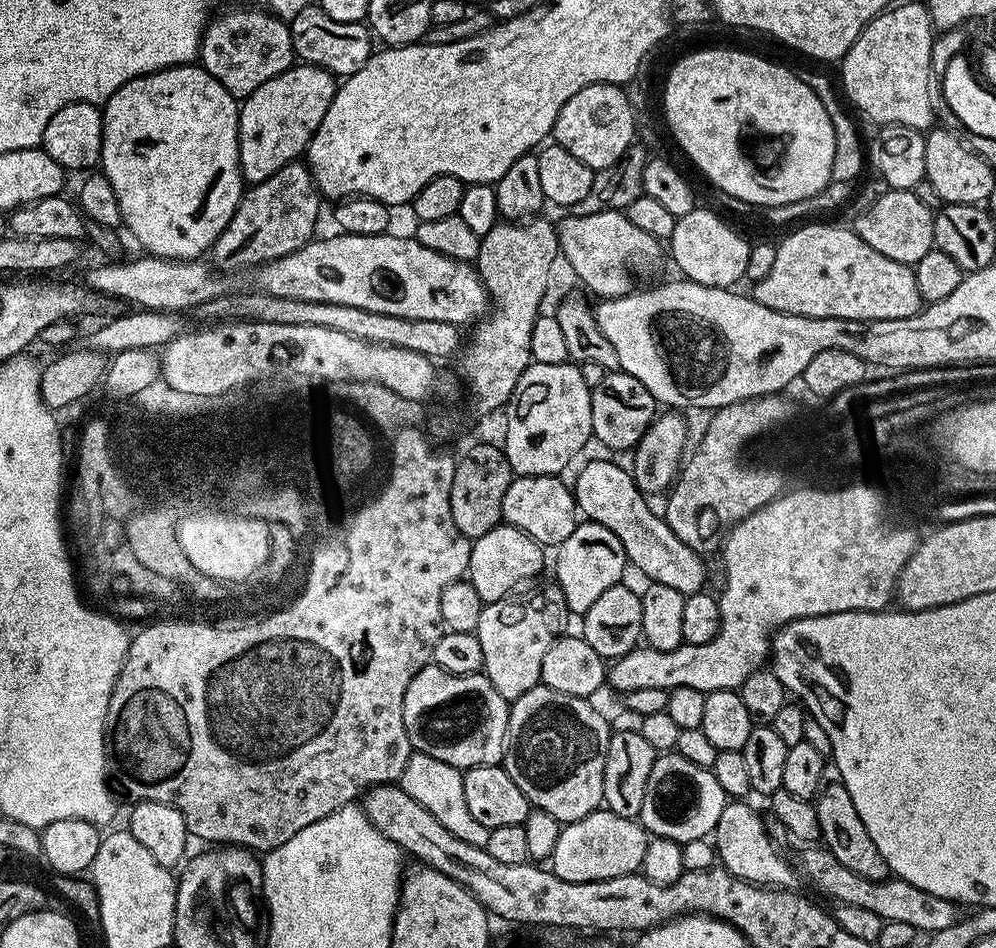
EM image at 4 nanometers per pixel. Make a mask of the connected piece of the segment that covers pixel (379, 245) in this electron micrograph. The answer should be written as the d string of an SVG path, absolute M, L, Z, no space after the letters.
M335 234L325 240L313 238L298 250L277 260L257 264L247 273L247 287L253 292L265 292L274 298L294 298L302 302L330 302L342 306L358 306L374 314L386 314L411 320L450 322L457 326L471 325L489 311L490 301L484 283L475 267L467 260L446 258L430 246L422 246L411 235L346 236Z

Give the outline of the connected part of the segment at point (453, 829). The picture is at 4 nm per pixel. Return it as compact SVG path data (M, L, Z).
M413 751L398 783L406 790L406 794L410 794L410 798L422 802L422 806L426 806L426 810L430 810L430 814L434 814L434 818L438 818L438 822L442 822L442 826L450 830L450 834L462 838L462 842L470 842L474 846L483 848L490 829L474 822L470 810L466 810L466 794L462 794L463 781L461 769L446 762L438 762L438 758L430 758L430 754Z

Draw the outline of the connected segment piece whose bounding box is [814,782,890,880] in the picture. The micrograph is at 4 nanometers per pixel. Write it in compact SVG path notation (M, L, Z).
M825 783L815 797L814 807L816 820L820 824L819 839L822 841L823 847L827 848L830 854L834 854L834 858L838 858L838 862L842 862L842 866L854 870L854 874L858 874L862 878L889 879L890 873L886 858L882 858L878 846L874 846L874 838L870 838L865 824L862 823L862 818L858 818L858 810L854 810L854 798L850 798L850 790L846 790L844 784Z

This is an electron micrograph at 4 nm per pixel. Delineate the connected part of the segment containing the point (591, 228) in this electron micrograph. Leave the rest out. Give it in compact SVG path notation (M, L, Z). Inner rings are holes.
M599 212L578 216L568 214L564 221L559 221L560 256L572 267L572 272L596 295L596 298L611 298L627 296L637 287L636 276L648 276L660 268L660 263L666 260L666 248L659 240L655 240L646 230L638 230L634 222L624 212Z

